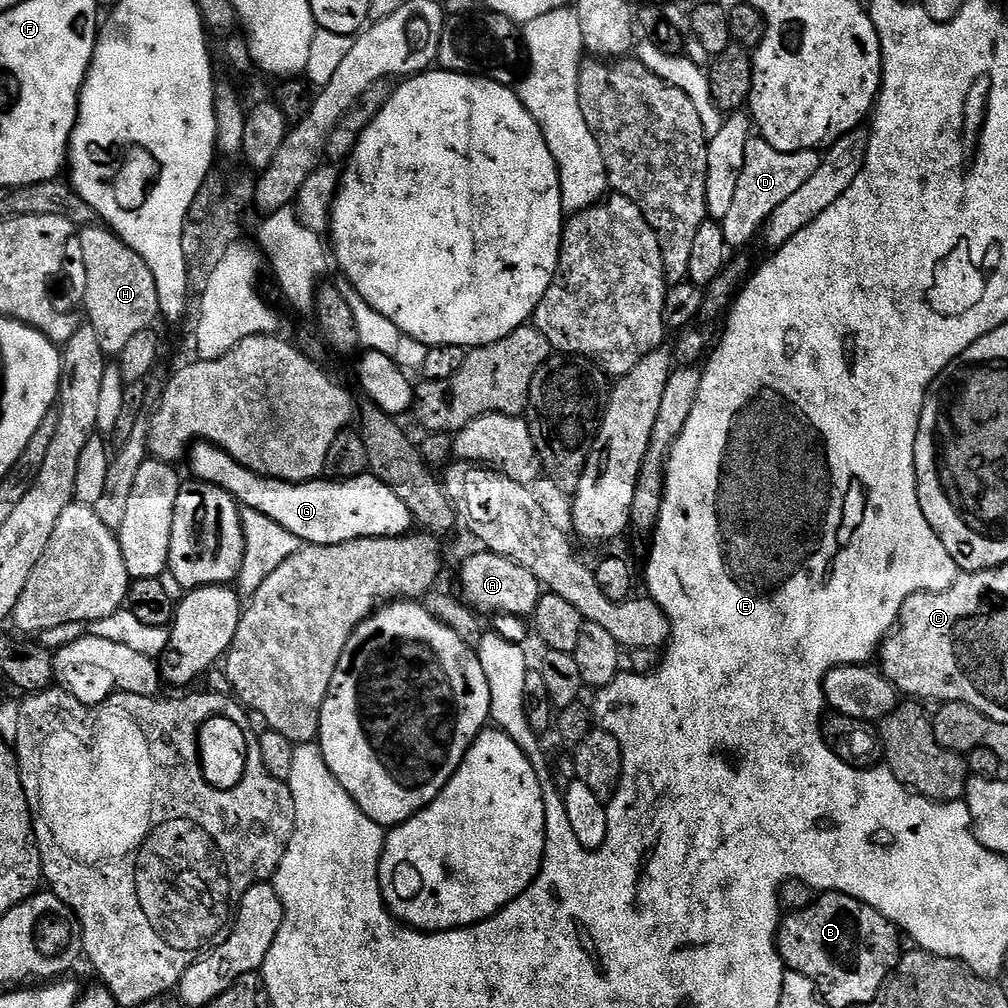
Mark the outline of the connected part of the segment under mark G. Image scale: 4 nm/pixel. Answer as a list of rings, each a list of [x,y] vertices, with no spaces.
[[[193,443],[186,456],[186,465],[201,484],[213,484],[230,494],[241,509],[258,510],[266,514],[270,522],[278,522],[282,530],[290,530],[294,538],[305,545],[334,546],[351,540],[366,538],[394,538],[413,531],[414,521],[406,502],[386,486],[377,476],[365,474],[353,480],[317,478],[303,484],[291,484],[289,480],[275,480],[246,470],[230,454],[212,444]]]

